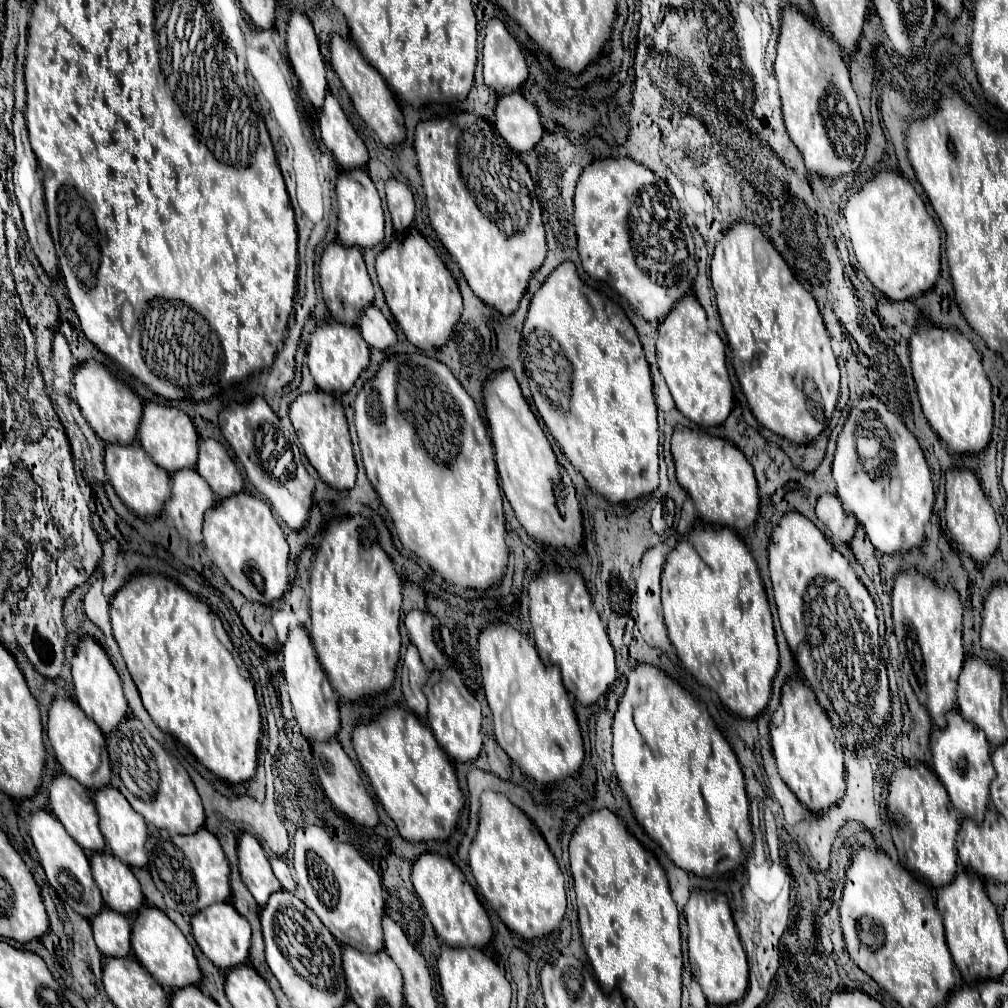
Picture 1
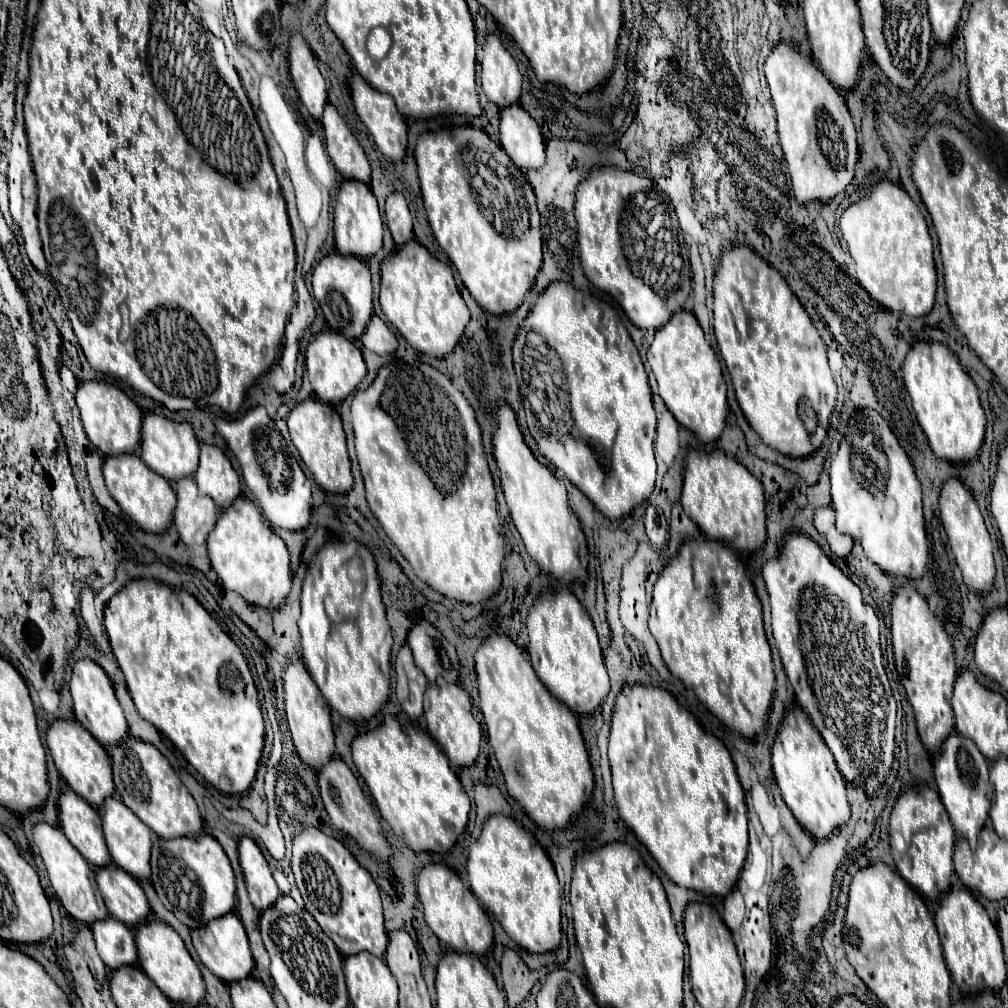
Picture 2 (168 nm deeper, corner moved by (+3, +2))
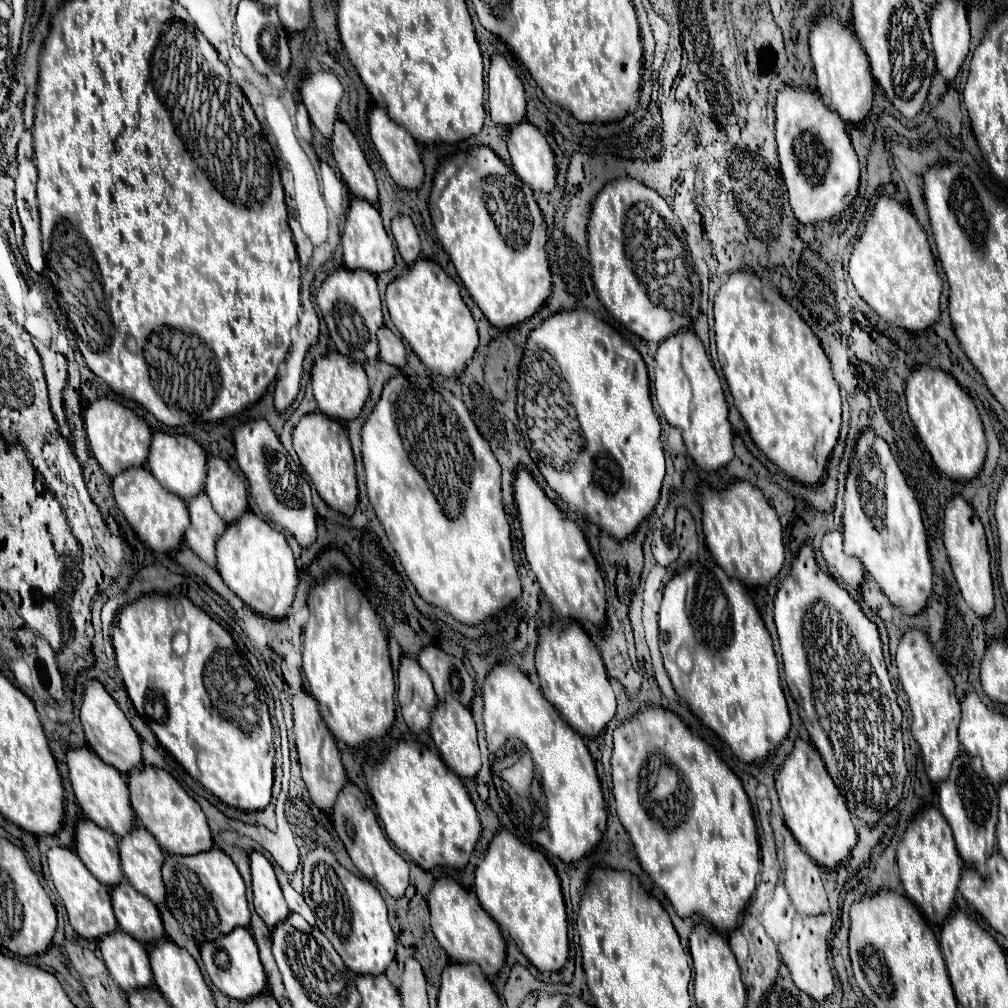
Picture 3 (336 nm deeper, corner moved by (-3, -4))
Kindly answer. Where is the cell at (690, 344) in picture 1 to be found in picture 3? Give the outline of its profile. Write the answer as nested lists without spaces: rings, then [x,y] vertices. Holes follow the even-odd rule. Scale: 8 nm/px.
[[[681,330],[675,336],[669,336],[665,342],[661,342],[657,354],[655,354],[655,398],[657,404],[661,406],[665,420],[681,432],[687,456],[693,458],[693,462],[703,470],[703,472],[717,472],[719,468],[727,466],[727,462],[733,458],[733,430],[727,420],[727,402],[725,394],[721,388],[721,380],[711,366],[709,356],[705,354],[705,348],[701,340],[691,332],[691,330]]]

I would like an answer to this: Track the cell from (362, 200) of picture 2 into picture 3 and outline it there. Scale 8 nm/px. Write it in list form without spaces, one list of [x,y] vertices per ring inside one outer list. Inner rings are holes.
[[[361,198],[351,200],[351,208],[341,236],[341,246],[343,246],[343,262],[347,270],[367,270],[371,274],[381,274],[395,266],[393,242],[383,228],[379,210],[367,200],[361,200]]]

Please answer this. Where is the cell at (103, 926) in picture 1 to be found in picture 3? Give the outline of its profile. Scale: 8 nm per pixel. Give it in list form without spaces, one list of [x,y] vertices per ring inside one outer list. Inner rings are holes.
[[[117,930],[109,936],[103,936],[99,940],[99,948],[109,974],[121,990],[129,992],[135,988],[153,986],[147,948],[139,940],[133,940],[125,932]]]

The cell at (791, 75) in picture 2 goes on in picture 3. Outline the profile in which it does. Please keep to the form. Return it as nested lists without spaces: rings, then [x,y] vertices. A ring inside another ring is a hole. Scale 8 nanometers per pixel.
[[[783,86],[777,94],[775,112],[781,176],[787,184],[789,204],[795,218],[803,226],[839,220],[859,188],[859,160],[851,146],[845,124],[821,102],[817,92],[803,88]]]

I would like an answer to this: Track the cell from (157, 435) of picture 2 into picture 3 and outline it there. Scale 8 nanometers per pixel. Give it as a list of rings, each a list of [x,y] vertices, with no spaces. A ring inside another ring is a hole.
[[[155,432],[151,452],[149,452],[149,458],[147,458],[147,466],[149,466],[151,474],[157,478],[157,482],[161,486],[165,486],[165,490],[173,492],[175,496],[179,496],[185,502],[203,492],[205,472],[207,472],[207,454],[190,437],[184,438],[184,444],[181,444],[174,435]]]

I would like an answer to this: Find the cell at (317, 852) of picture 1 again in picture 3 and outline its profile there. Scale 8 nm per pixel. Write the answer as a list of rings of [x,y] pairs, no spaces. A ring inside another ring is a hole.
[[[315,848],[307,854],[307,858],[303,862],[303,876],[305,876],[303,878],[303,898],[317,918],[317,928],[329,938],[329,942],[333,944],[337,954],[343,958],[345,966],[351,972],[363,974],[363,976],[383,974],[387,970],[387,966],[395,960],[395,934],[387,920],[387,906],[385,906],[381,894],[377,892],[377,888],[369,880],[363,880],[363,878],[355,876],[353,872],[345,870],[327,848]]]

